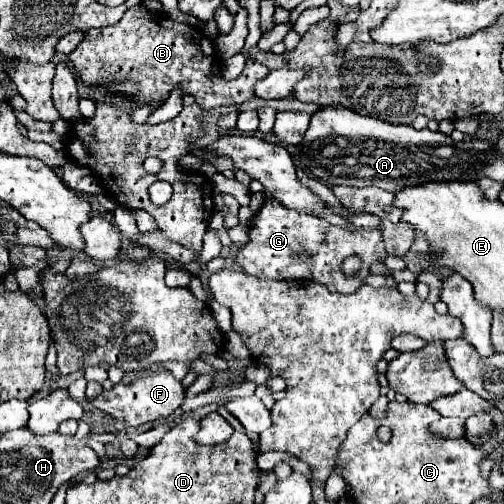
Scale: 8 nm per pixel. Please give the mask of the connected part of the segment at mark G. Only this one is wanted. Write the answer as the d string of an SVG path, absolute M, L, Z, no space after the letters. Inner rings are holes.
M266 200L258 214L250 222L250 242L238 250L236 262L258 278L272 280L312 280L324 284L332 292L354 292L364 284L368 276L368 266L372 262L382 262L386 250L382 248L382 234L374 230L348 230L326 222L324 218L314 218L310 214L298 214L284 208L276 200ZM348 256L358 256L362 260L360 270L354 276L342 272L342 264Z

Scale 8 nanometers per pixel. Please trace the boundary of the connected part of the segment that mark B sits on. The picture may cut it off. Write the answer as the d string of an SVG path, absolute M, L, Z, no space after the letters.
M142 4L128 8L118 24L88 30L84 40L78 44L78 48L74 52L70 52L70 62L88 86L94 86L94 84L106 86L106 88L110 88L110 92L128 94L138 104L152 104L154 108L158 108L168 98L170 90L176 84L182 86L184 94L192 94L194 98L198 98L198 104L206 110L210 110L214 106L224 106L224 104L240 104L240 102L254 98L256 82L260 82L270 72L266 66L256 64L254 60L248 60L244 72L234 82L226 82L220 74L214 45L204 36L202 30L192 28L188 24L174 22L172 18L166 18L166 14L154 14L154 12L146 10Z

